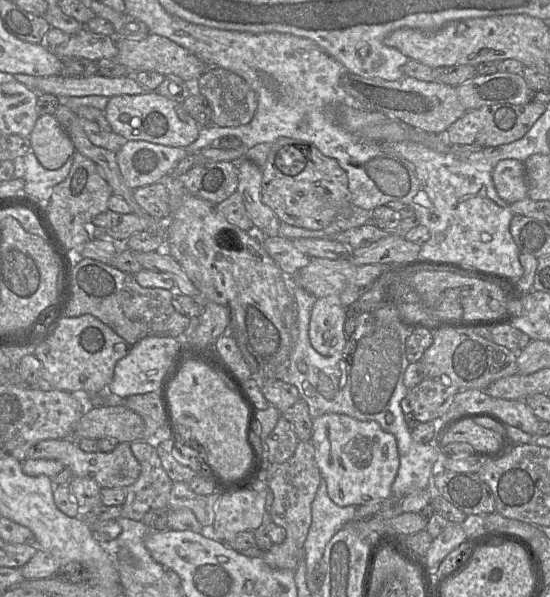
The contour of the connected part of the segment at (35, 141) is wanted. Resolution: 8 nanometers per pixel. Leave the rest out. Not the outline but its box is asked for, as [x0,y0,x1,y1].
[29,115,76,170]

